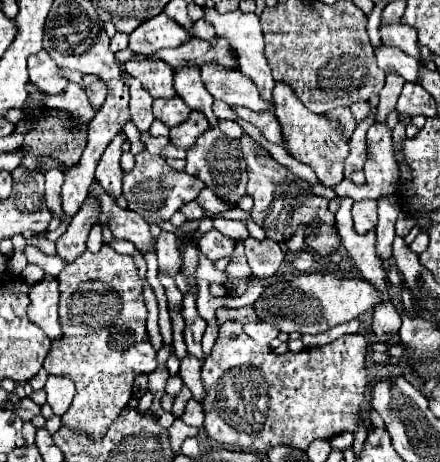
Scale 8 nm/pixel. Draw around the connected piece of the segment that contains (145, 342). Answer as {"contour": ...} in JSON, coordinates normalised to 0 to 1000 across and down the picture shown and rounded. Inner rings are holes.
{"contour":[[[234,532],[220,550],[189,545],[166,571],[139,584],[130,610],[139,632],[134,693],[143,732],[116,745],[98,797],[107,810],[139,810],[170,827],[175,853],[161,883],[139,900],[143,918],[225,952],[298,866],[302,823],[357,797],[357,758],[343,749],[330,706],[325,610],[302,558],[266,550],[248,532]]]}

